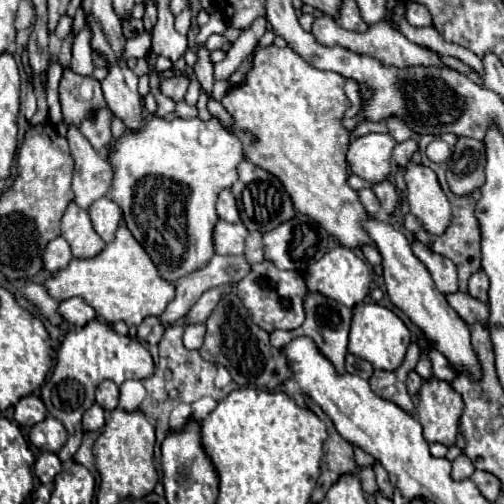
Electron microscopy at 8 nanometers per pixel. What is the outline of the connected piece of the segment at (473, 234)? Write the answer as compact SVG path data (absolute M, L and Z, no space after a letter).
M423 135L423 137L419 139L419 151L423 153L423 165L429 167L429 169L433 169L433 171L437 173L439 183L441 183L445 195L449 197L449 203L451 203L451 209L453 209L451 223L449 223L449 227L447 227L447 231L445 231L443 235L431 235L429 231L425 231L425 227L419 223L419 219L415 219L415 215L407 213L407 215L405 215L405 229L411 231L413 237L415 237L417 241L421 241L423 245L427 245L431 251L435 251L435 253L439 253L439 255L451 259L451 261L455 263L455 267L457 267L457 273L459 273L459 291L467 291L467 281L469 281L469 277L471 277L475 271L481 269L481 251L479 251L479 247L481 247L481 227L479 227L479 221L477 221L477 217L475 217L475 199L455 199L455 195L449 191L449 187L447 187L447 183L445 183L447 163L433 163L433 161L429 161L427 155L425 155L425 147L427 147L433 139L435 139L433 135Z

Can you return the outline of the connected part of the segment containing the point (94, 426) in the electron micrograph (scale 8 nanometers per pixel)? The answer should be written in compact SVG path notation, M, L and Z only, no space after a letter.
M95 403L91 409L85 411L83 415L83 429L85 431L99 431L105 425L105 417L103 417L103 409Z

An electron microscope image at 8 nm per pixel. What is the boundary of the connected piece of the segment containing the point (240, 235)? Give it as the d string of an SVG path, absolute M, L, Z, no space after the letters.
M219 219L215 223L215 253L219 255L243 255L247 229L243 223L227 223Z

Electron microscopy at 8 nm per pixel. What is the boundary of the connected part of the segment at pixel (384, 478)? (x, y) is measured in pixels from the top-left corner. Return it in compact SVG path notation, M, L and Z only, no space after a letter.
M375 461L371 469L375 471L375 477L377 477L377 485L379 485L379 491L381 491L385 497L391 497L391 495L393 495L393 487L391 487L391 483L389 483L389 475L387 475L385 467L383 467L379 461Z

